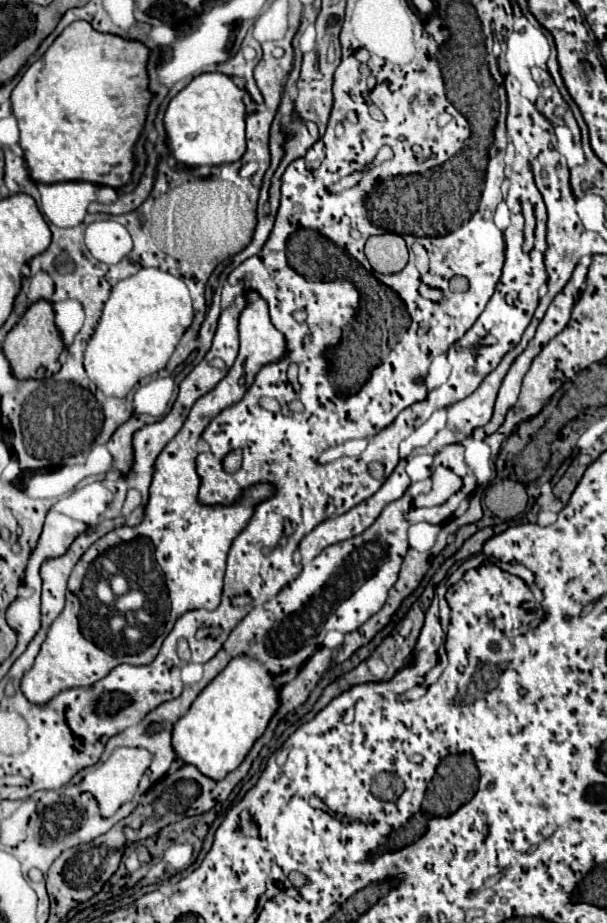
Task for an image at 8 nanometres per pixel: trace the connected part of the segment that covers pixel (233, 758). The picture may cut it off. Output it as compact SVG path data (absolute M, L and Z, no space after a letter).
M248 654L232 658L232 662L198 694L190 710L174 724L172 744L178 760L182 760L184 764L194 764L202 774L206 774L212 780L222 780L228 772L240 766L244 756L250 752L252 744L264 734L278 706L280 706L280 690L274 684L274 676L268 674L268 670L260 666L260 662L248 658Z

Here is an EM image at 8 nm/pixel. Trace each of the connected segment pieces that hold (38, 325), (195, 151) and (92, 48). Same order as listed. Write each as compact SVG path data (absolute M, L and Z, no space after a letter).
M48 300L34 302L4 340L4 356L8 358L12 372L18 380L26 380L26 378L40 380L40 376L50 378L60 370L60 354L64 350L66 346L54 324L54 310Z
M212 72L196 76L172 98L164 116L172 156L190 168L206 164L220 166L240 160L246 152L246 106L242 98L244 90L238 88L226 74Z
M72 22L52 46L24 72L12 90L12 110L20 128L20 146L34 182L54 184L66 180L94 182L120 188L132 182L136 168L134 148L144 130L154 94L148 88L148 58L152 50L140 40L100 34L90 22Z

